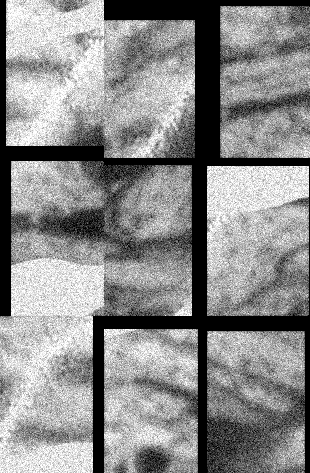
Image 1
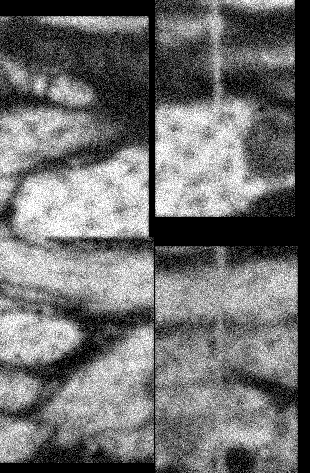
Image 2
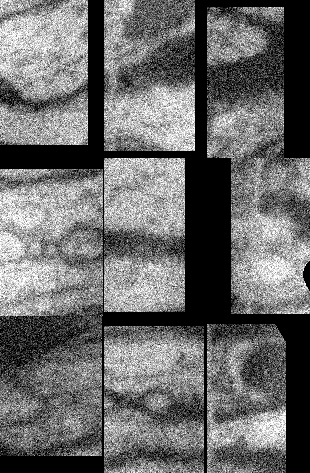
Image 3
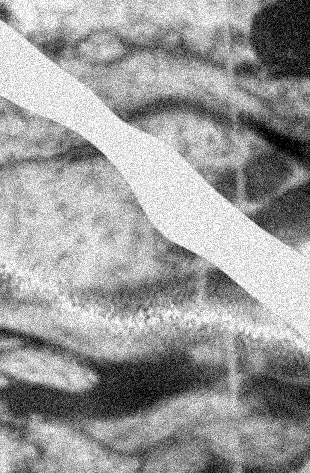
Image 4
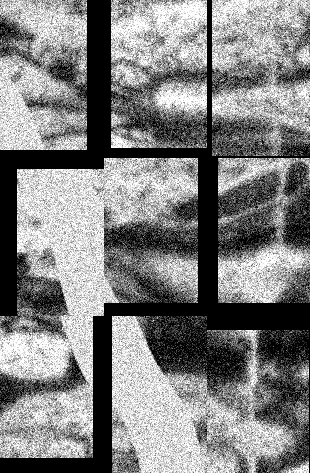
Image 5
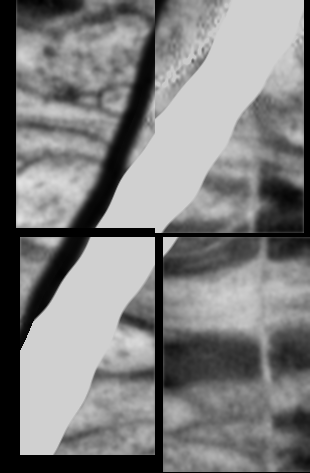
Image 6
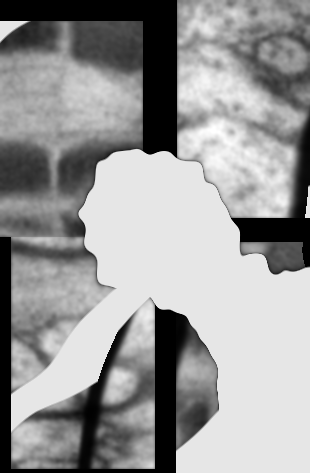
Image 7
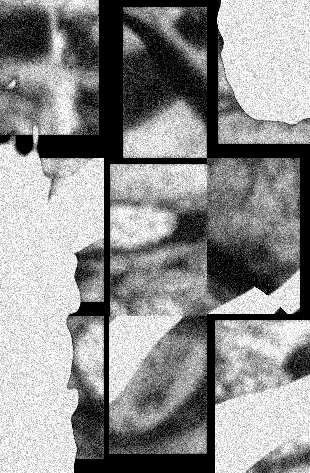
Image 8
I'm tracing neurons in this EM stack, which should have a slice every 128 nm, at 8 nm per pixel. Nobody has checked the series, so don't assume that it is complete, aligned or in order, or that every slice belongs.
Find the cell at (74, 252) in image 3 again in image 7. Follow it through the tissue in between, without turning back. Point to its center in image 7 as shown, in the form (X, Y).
(287, 57)

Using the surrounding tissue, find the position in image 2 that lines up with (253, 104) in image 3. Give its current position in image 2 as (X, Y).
(71, 402)

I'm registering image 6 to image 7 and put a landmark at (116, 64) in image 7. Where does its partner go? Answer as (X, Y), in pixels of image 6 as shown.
(300, 249)

